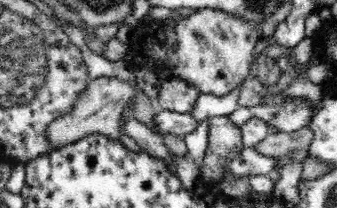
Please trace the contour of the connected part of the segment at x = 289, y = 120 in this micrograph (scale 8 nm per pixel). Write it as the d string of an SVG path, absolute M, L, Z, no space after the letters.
M303 98L297 101L286 100L278 105L256 104L253 106L238 106L225 115L228 121L240 126L250 118L260 118L278 126L280 132L299 130L303 125L309 124L312 117L310 103L305 103Z

